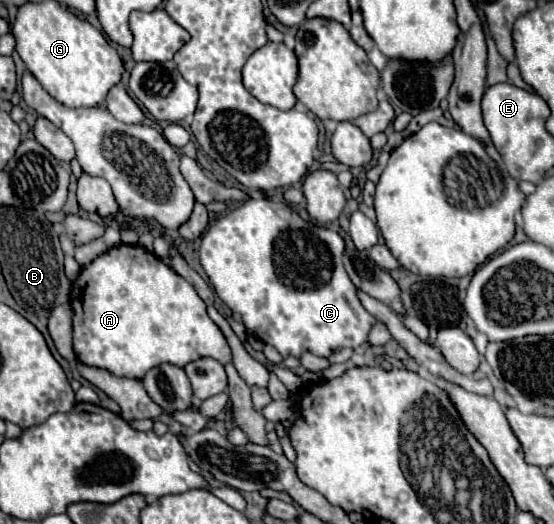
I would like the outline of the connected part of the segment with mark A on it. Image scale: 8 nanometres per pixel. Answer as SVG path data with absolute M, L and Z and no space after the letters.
M119 243L95 257L95 261L89 265L83 265L71 287L71 307L71 333L77 359L85 365L107 369L117 377L143 379L145 373L155 365L171 363L185 367L199 357L211 357L223 365L231 361L231 349L221 329L209 319L205 303L195 293L193 285L177 275L163 259L141 245Z

